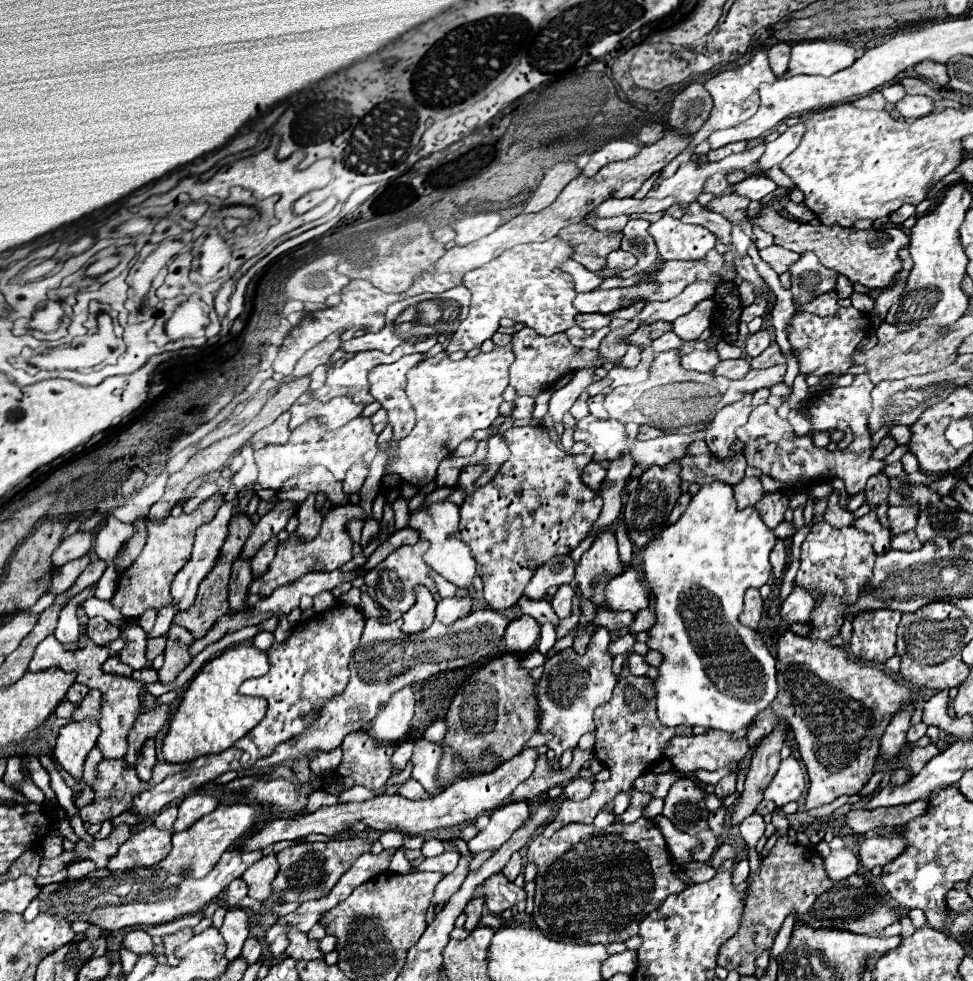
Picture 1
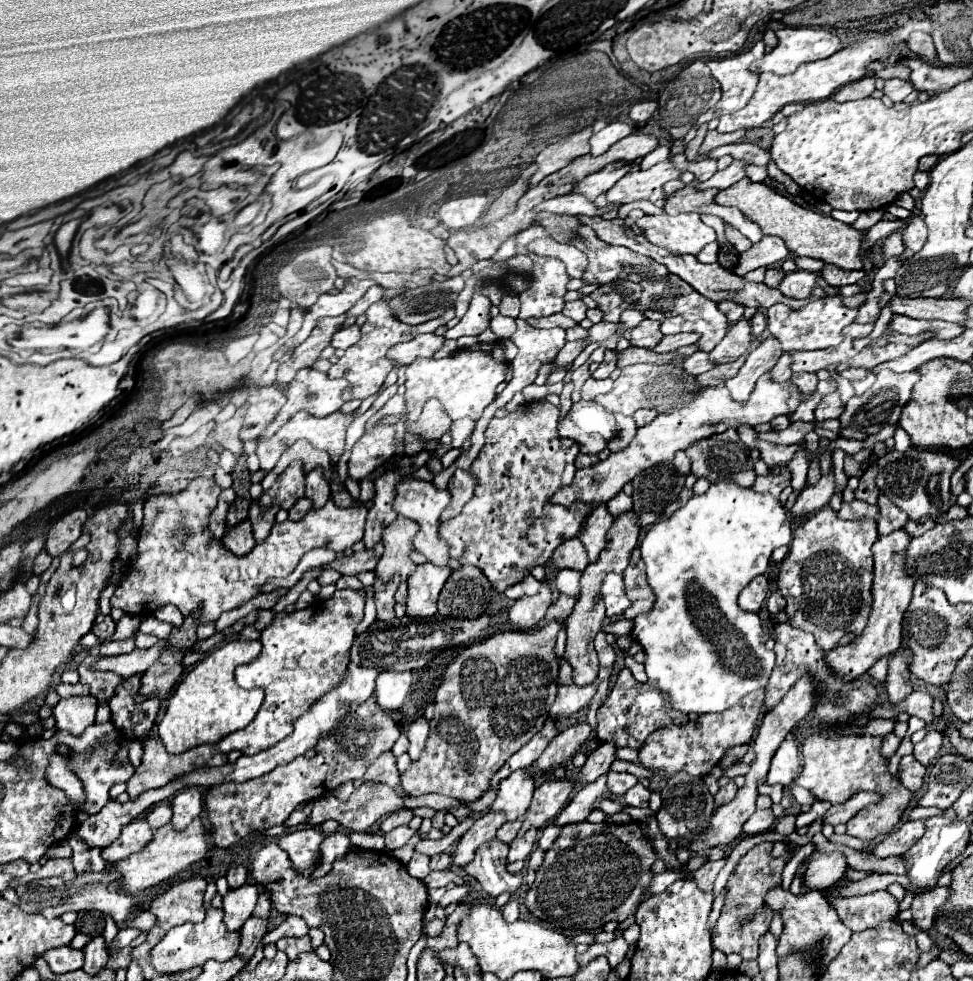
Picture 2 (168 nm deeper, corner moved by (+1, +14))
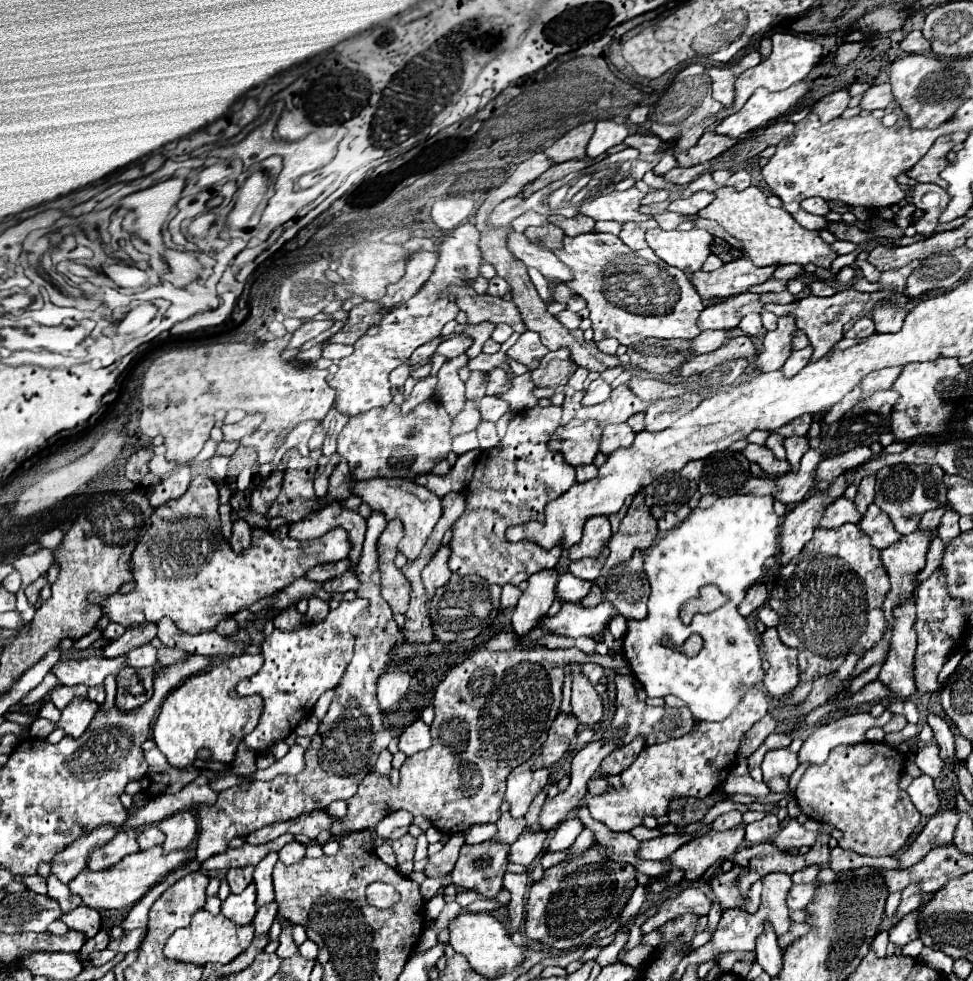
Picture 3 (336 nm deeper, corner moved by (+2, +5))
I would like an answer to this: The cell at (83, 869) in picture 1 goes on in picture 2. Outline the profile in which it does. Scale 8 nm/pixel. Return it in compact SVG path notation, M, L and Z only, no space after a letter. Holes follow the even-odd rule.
M63 858L63 860L47 860L39 872L29 872L25 876L14 878L10 888L14 888L19 884L27 884L33 880L41 880L42 878L51 878L51 876L59 876L63 878L67 884L73 882L75 878L75 870L73 870L73 862L71 858Z

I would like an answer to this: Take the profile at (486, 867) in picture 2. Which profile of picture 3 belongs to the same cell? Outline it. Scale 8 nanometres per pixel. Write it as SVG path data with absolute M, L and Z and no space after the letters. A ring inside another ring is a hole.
M480 843L462 845L456 867L452 869L454 885L480 893L486 899L496 899L504 889L502 877L508 865L510 845L502 843Z

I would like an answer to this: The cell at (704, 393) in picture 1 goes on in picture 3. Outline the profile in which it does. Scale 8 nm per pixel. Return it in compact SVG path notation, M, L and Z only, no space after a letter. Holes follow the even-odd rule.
M620 385L620 387L612 389L612 395L608 401L600 403L600 405L592 405L592 407L582 407L576 417L582 421L594 419L594 421L598 421L598 425L604 427L608 423L624 423L634 413L646 411L648 405L650 403L636 397L628 385Z

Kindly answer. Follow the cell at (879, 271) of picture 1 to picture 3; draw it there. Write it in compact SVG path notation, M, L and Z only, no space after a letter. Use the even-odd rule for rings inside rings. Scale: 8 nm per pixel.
M722 187L716 191L716 199L698 215L718 221L732 237L740 239L748 257L756 265L796 263L804 267L812 263L822 269L830 269L832 261L838 257L838 253L834 253L830 245L824 243L818 229L802 227L784 207L770 207L766 203L766 195L758 187L748 187L744 191L738 191L734 187Z

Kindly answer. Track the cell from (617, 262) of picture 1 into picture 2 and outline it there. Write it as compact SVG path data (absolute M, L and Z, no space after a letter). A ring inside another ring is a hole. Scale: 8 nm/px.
M579 226L571 238L571 244L583 250L589 258L589 266L581 280L585 284L599 284L599 288L591 292L589 296L597 302L597 308L603 312L605 322L613 322L613 324L619 322L623 310L643 310L645 318L661 322L663 334L699 332L701 340L697 342L697 346L703 352L711 352L711 348L717 346L717 342L727 334L729 322L717 310L717 304L701 296L693 286L689 286L679 276L667 272L667 268L663 264L657 264L653 258L637 254L623 246L611 246L599 240L595 236L595 230L589 226ZM629 262L633 262L631 272L639 272L639 274L633 274L635 282L629 280Z

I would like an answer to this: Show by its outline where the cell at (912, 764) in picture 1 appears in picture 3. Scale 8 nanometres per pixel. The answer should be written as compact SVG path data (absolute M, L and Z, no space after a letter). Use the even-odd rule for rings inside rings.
M936 743L920 745L918 753L916 753L916 765L920 767L922 773L926 773L932 779L936 779L944 769L944 761L938 755L938 745Z

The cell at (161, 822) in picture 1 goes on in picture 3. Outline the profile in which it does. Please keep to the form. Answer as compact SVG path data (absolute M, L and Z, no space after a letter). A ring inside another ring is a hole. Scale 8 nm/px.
M148 825L142 829L142 833L138 835L138 843L140 843L140 849L144 851L146 847L154 847L154 845L160 845L164 843L164 833L156 827L156 825Z

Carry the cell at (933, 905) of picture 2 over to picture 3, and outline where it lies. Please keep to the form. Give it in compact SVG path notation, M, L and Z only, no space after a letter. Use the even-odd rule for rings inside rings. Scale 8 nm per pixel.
M918 911L908 913L900 923L896 923L890 931L890 941L898 947L904 947L908 941L918 939Z

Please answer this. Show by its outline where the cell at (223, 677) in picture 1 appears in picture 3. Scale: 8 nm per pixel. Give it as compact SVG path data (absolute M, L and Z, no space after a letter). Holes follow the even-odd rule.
M244 653L238 657L230 657L228 661L206 673L196 673L188 677L166 697L158 721L154 723L152 737L172 767L184 769L192 765L200 749L210 749L210 761L230 763L234 759L238 743L256 727L258 717L262 713L260 697L240 697L234 693L234 687L238 681L258 671L260 665L260 653Z

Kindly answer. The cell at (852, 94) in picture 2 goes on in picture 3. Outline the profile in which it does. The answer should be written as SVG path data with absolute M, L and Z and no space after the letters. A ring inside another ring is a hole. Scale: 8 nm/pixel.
M836 91L836 93L830 93L824 99L820 99L812 107L812 111L820 117L822 123L828 123L834 117L840 117L842 115L842 111L848 107L850 99L852 99L852 95L848 91Z

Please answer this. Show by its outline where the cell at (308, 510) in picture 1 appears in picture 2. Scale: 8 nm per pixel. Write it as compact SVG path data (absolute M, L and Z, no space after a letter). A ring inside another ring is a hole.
M315 468L307 474L307 492L305 496L309 500L313 500L315 508L323 508L325 502L329 500L331 496L331 488L329 488L329 482L325 478L325 470L321 468Z

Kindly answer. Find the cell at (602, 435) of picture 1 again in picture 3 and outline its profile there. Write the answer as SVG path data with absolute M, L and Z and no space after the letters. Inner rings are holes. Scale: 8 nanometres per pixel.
M572 419L568 425L560 425L554 431L550 439L550 449L560 451L572 467L588 465L600 451L602 433L604 429L596 421L592 423L592 421Z

